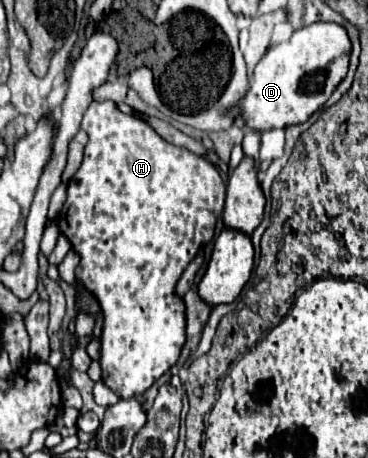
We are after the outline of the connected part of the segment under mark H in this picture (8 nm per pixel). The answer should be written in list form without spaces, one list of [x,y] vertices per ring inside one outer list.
[[[113,101],[91,103],[81,129],[87,131],[89,143],[83,163],[67,187],[67,207],[61,209],[63,235],[81,257],[75,277],[99,301],[105,317],[99,359],[103,383],[121,399],[139,397],[179,359],[185,343],[185,317],[183,303],[173,289],[201,247],[213,239],[217,219],[223,213],[225,183],[205,155],[171,145],[147,121],[117,111]]]

